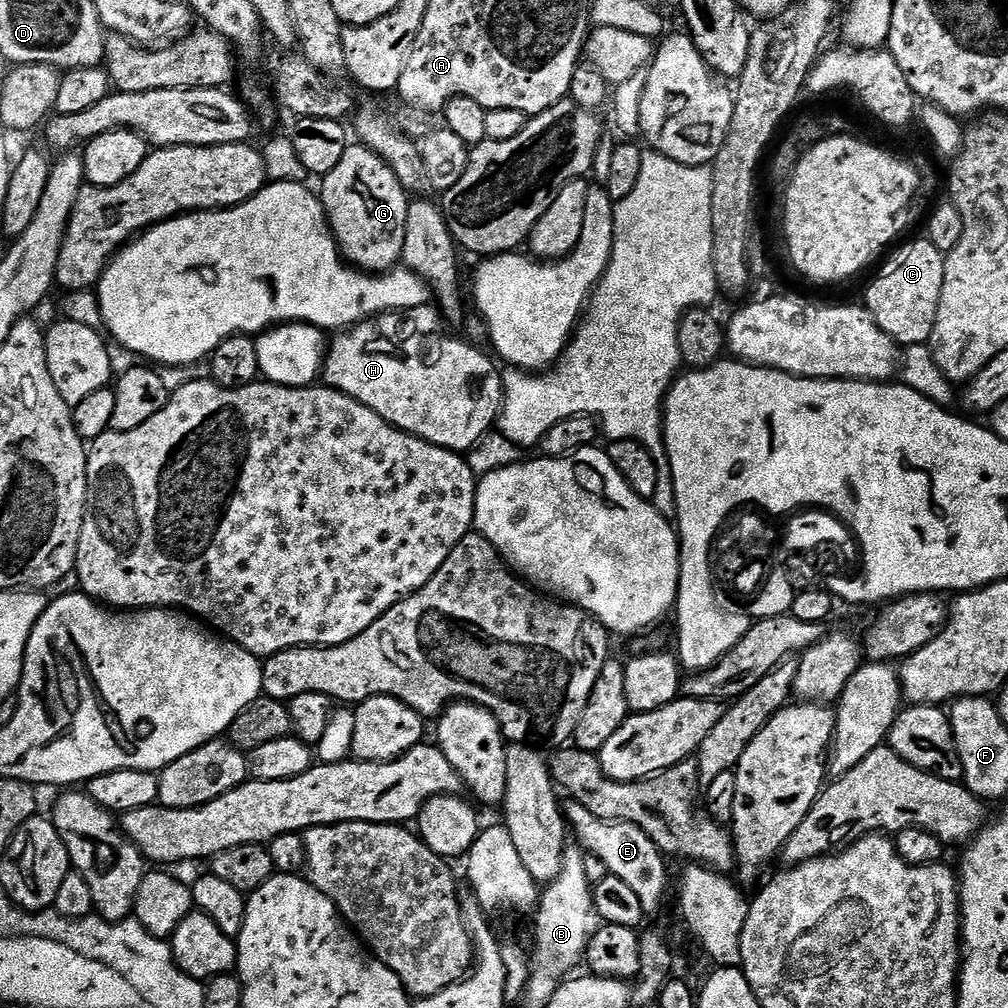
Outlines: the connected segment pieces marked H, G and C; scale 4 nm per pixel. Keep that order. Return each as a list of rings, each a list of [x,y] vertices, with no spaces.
[[[431,303],[423,304],[417,308],[404,308],[401,312],[381,312],[380,315],[372,316],[370,319],[364,320],[361,324],[356,324],[350,329],[337,331],[333,335],[336,337],[331,337],[328,353],[324,355],[323,383],[327,387],[336,388],[350,398],[362,402],[362,406],[374,410],[374,414],[381,416],[387,424],[392,424],[395,428],[409,432],[411,436],[416,436],[419,440],[425,440],[434,446],[445,448],[451,452],[467,454],[480,443],[480,440],[485,435],[493,431],[500,414],[500,405],[504,403],[504,382],[501,369],[498,370],[492,365],[493,357],[491,355],[488,357],[486,353],[480,352],[484,350],[481,350],[467,339],[461,338],[459,340],[458,337],[451,336],[447,330],[449,331],[441,313]]]
[[[353,143],[346,150],[346,154],[342,154],[342,162],[338,162],[338,166],[334,166],[334,170],[330,170],[330,174],[323,177],[321,188],[318,188],[320,203],[324,205],[324,214],[328,217],[328,226],[332,230],[332,237],[336,239],[336,246],[340,250],[341,256],[351,267],[357,270],[363,270],[369,274],[383,274],[399,265],[404,255],[404,243],[406,242],[406,214],[410,203],[409,193],[398,182],[398,178],[394,178],[394,170],[390,170],[390,166],[386,166],[386,162],[378,155],[371,152],[370,149],[364,147],[363,144]]]
[[[920,238],[913,244],[902,245],[869,282],[862,300],[863,307],[867,308],[880,330],[897,345],[928,344],[931,341],[938,302],[942,298],[944,257],[945,253],[938,251],[927,238]]]

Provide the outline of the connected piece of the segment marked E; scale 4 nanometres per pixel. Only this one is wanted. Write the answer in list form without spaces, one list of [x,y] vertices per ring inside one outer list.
[[[569,803],[566,818],[569,827],[576,834],[577,845],[588,854],[600,858],[607,866],[609,875],[626,882],[641,899],[646,914],[652,914],[662,904],[668,886],[666,858],[653,840],[644,831],[632,823],[598,819],[579,804]]]

